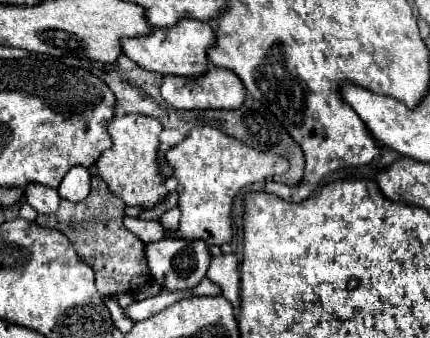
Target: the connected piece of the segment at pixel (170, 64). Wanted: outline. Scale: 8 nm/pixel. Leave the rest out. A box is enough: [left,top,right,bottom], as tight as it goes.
[124,21,216,79]

